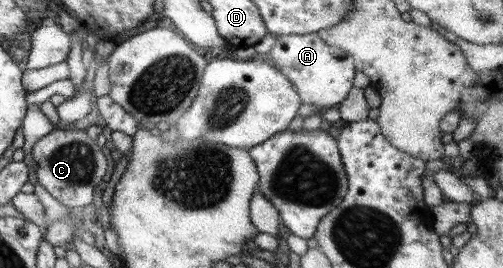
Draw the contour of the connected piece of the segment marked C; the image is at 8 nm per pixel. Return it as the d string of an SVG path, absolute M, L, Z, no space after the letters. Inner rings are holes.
M72 126L67 129L53 129L32 145L31 156L36 162L35 175L39 183L53 199L71 210L88 211L94 186L106 173L106 157L96 140L88 138L84 130Z

